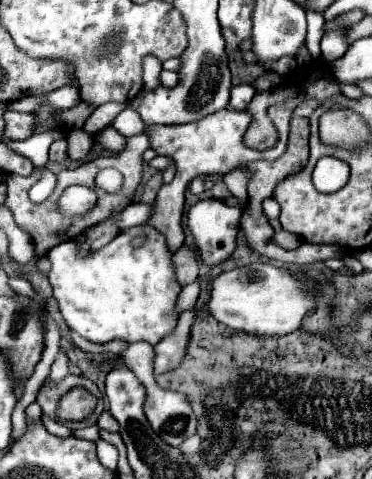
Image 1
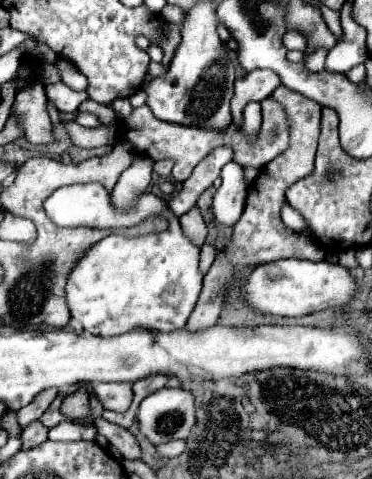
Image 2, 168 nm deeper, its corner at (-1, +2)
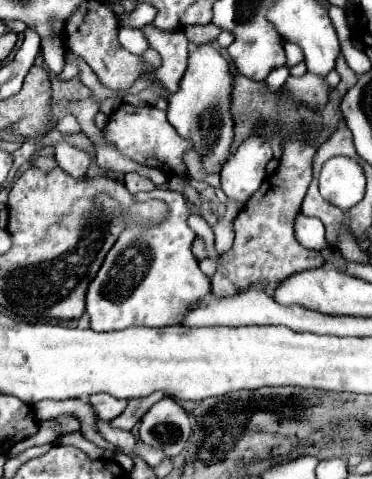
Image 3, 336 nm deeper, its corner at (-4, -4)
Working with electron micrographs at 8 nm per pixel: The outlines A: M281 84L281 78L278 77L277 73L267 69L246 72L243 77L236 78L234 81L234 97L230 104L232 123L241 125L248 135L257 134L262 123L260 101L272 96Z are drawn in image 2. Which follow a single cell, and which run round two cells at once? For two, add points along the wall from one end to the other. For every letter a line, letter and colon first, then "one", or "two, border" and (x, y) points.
A: two, border (259, 102), (251, 100), (242, 109), (241, 124)

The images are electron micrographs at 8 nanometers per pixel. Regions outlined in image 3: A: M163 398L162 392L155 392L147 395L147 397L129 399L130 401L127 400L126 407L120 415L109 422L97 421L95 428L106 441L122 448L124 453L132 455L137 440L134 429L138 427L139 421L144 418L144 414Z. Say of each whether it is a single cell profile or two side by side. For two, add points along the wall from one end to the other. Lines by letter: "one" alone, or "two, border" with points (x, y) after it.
A: two, border (109, 422), (113, 427), (133, 431)

